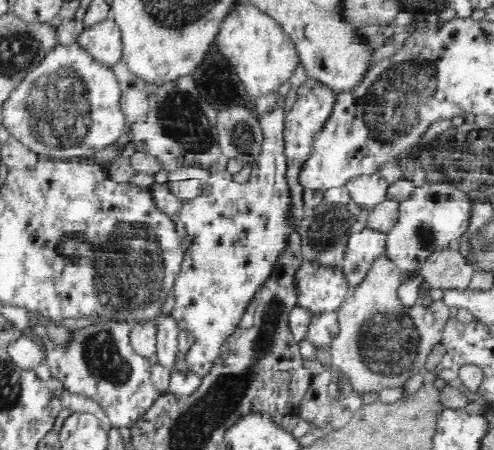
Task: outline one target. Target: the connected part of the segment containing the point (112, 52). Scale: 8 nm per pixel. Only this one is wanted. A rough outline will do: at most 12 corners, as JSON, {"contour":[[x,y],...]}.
{"contour":[[112,18],[86,26],[77,43],[107,67],[122,60]]}

